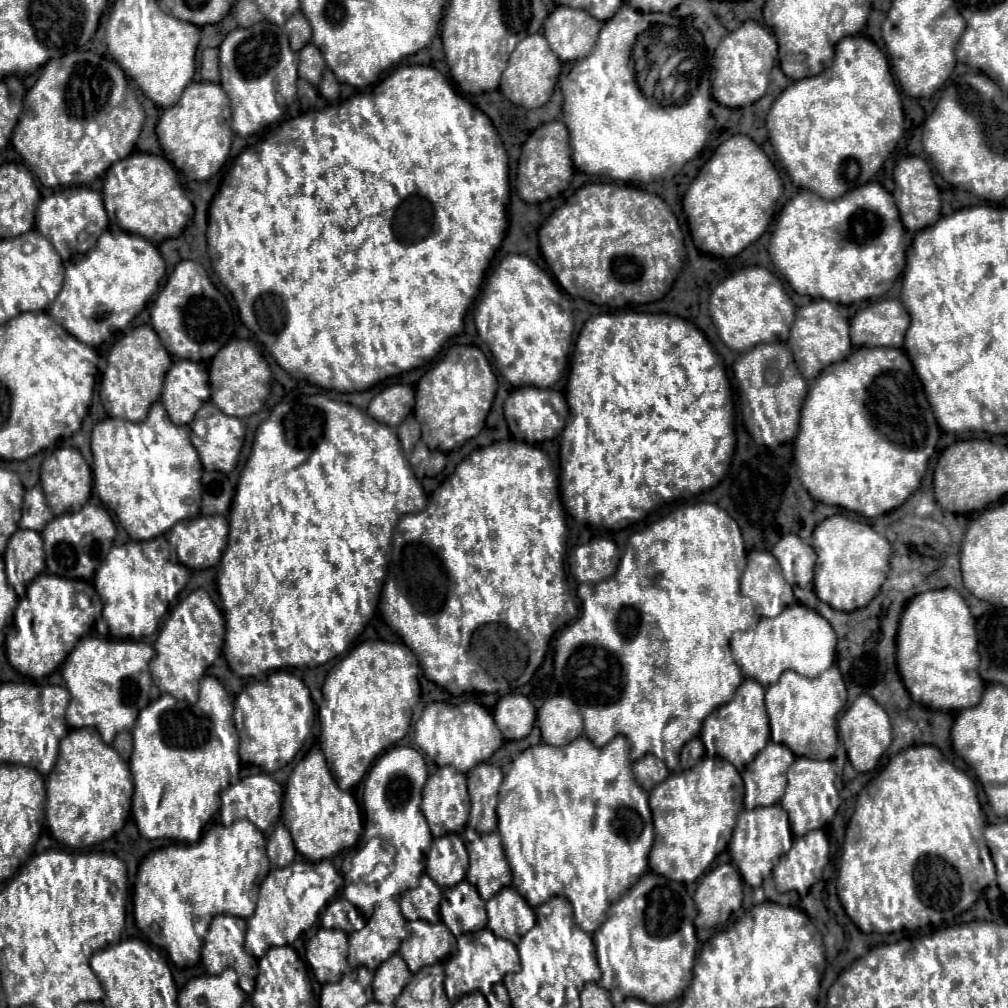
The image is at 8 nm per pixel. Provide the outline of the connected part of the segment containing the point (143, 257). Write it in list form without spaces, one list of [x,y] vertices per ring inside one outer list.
[[[106,229],[96,247],[90,249],[80,263],[66,267],[64,285],[48,313],[78,341],[96,347],[108,341],[116,331],[126,329],[128,323],[131,325],[157,292],[158,281],[165,275],[165,261],[154,243],[120,229],[116,229],[116,233]]]

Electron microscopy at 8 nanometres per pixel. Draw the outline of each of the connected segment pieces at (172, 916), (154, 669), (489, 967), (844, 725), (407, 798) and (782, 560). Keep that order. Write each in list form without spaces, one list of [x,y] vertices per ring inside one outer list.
[[[248,819],[230,827],[212,825],[194,845],[176,843],[150,852],[140,863],[134,883],[134,919],[138,929],[168,953],[176,967],[200,961],[206,931],[216,915],[248,919],[258,901],[258,886],[266,863],[266,837]]]
[[[204,589],[192,591],[178,607],[174,607],[164,621],[158,639],[154,643],[156,657],[150,663],[150,673],[154,685],[180,701],[198,701],[198,683],[206,671],[220,655],[224,643],[224,617],[214,605]]]
[[[482,929],[476,933],[466,933],[458,937],[458,953],[450,957],[446,963],[446,995],[450,1001],[458,1001],[462,995],[480,991],[482,995],[488,995],[496,983],[504,979],[508,973],[520,971],[520,957],[508,939],[498,939],[490,929]]]
[[[860,695],[840,717],[838,721],[838,737],[846,745],[848,759],[852,767],[860,773],[872,771],[878,765],[880,757],[892,743],[892,727],[886,711],[870,699],[870,695]]]
[[[412,747],[388,749],[367,774],[362,797],[364,831],[359,843],[351,848],[358,850],[348,850],[340,870],[344,879],[342,896],[366,919],[382,899],[398,897],[420,883],[426,867],[426,851],[430,851],[432,843],[430,827],[420,811],[426,779],[426,763]]]
[[[784,535],[774,547],[772,555],[782,567],[782,575],[790,585],[806,587],[814,579],[814,549],[796,535]]]

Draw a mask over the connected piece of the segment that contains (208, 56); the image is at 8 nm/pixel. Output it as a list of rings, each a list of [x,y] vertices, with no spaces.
[[[204,49],[202,51],[202,77],[210,83],[220,83],[220,71],[218,71],[218,49]]]

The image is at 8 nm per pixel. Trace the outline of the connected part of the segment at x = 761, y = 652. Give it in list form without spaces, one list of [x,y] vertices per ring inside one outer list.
[[[794,603],[774,619],[760,619],[756,629],[738,631],[730,637],[732,657],[746,677],[768,687],[780,679],[784,671],[796,671],[804,677],[820,677],[834,665],[836,633],[830,623],[814,609]]]

